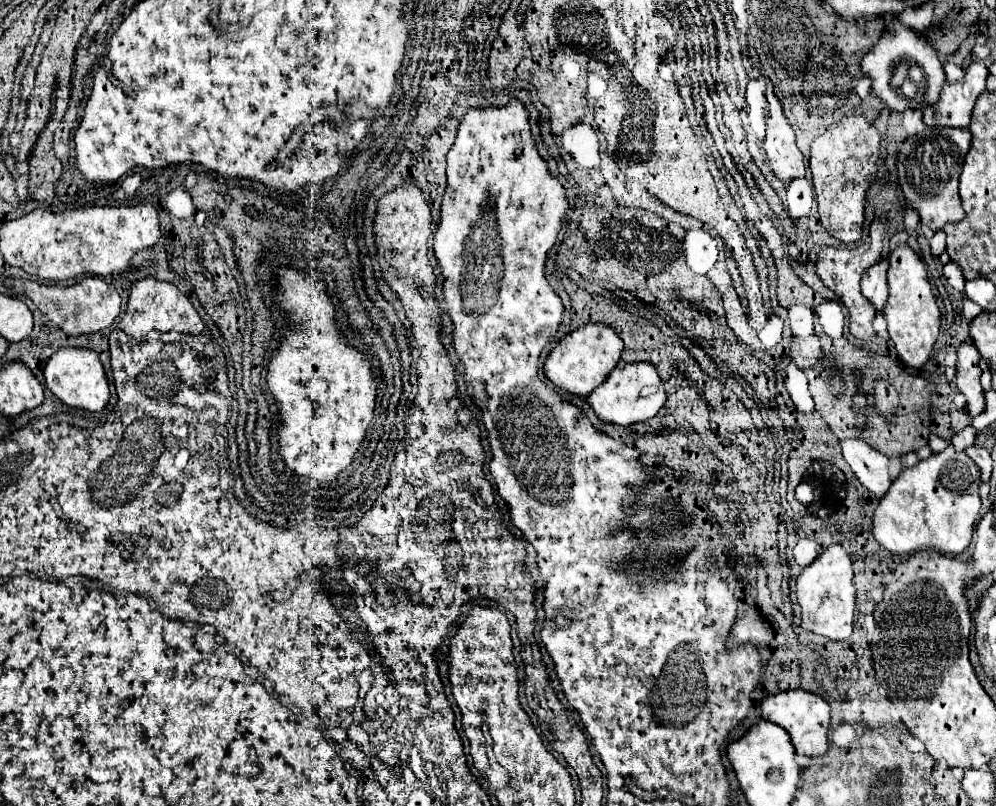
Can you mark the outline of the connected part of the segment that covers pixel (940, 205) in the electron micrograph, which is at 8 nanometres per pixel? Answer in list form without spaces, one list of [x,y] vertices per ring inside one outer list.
[[[926,128],[924,132],[908,138],[896,156],[898,186],[908,202],[920,216],[920,222],[930,230],[942,230],[948,222],[960,222],[964,210],[958,196],[958,176],[962,160],[970,150],[968,128]]]

